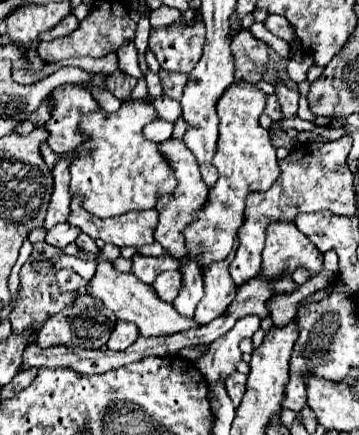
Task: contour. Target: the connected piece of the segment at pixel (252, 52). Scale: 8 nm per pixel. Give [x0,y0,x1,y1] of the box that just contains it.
[230,29,268,83]

